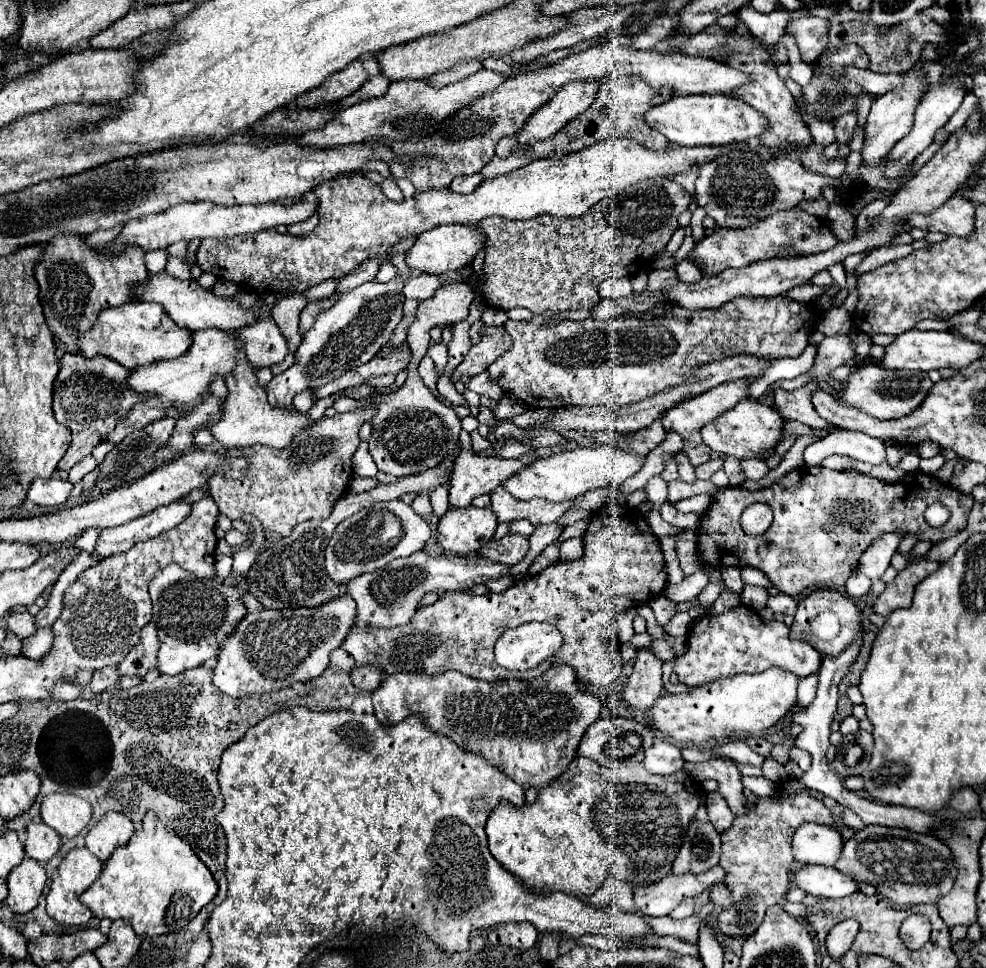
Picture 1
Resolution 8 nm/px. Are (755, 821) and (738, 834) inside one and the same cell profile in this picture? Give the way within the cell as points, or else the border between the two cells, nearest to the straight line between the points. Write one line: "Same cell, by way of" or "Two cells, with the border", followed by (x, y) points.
Same cell, by way of (742, 822)

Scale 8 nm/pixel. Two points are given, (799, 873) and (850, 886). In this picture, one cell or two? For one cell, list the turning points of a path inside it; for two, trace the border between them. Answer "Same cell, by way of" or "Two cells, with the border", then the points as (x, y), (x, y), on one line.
Same cell, by way of (826, 881), (836, 883)

